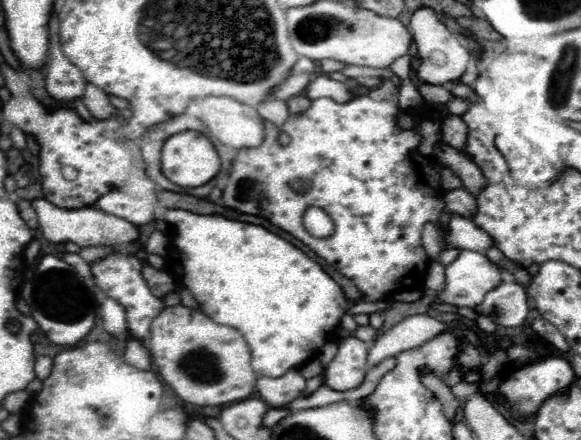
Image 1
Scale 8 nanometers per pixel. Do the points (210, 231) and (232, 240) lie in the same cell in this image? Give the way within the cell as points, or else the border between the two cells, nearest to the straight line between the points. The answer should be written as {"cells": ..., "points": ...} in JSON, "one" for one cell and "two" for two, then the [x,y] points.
{"cells":"one","points":[[213,230]]}

